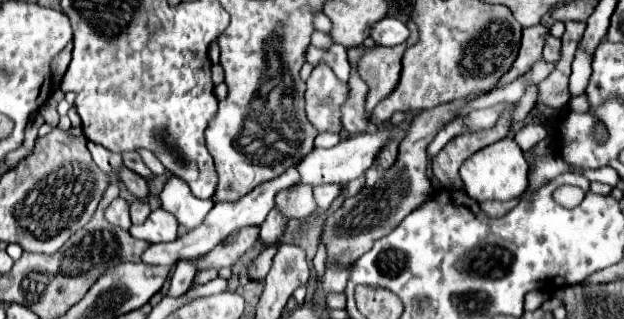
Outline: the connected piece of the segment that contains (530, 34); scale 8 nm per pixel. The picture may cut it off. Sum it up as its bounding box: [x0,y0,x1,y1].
[500,24,550,86]

